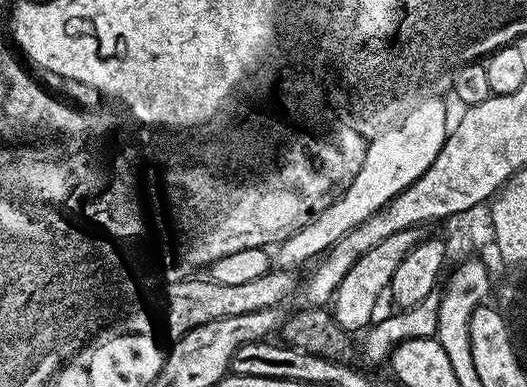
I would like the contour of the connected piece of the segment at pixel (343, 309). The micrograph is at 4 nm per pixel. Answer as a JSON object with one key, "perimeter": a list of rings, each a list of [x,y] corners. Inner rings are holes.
{"perimeter":[[[420,227],[402,229],[398,233],[386,237],[386,241],[378,241],[378,245],[374,245],[374,249],[370,249],[362,257],[358,257],[358,261],[354,261],[350,273],[346,273],[346,277],[342,277],[330,303],[331,314],[338,326],[343,327],[349,333],[355,333],[359,327],[360,331],[373,322],[372,310],[375,309],[380,294],[383,291],[385,294],[391,288],[394,269],[398,269],[402,257],[406,257],[406,253],[410,253],[410,249],[414,249],[421,243],[422,234],[420,235],[420,233],[422,233]]]}

